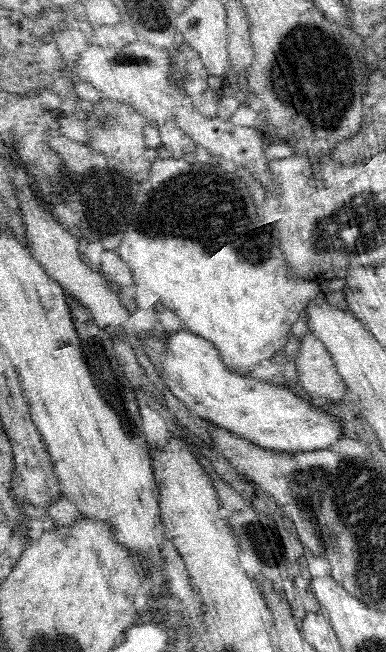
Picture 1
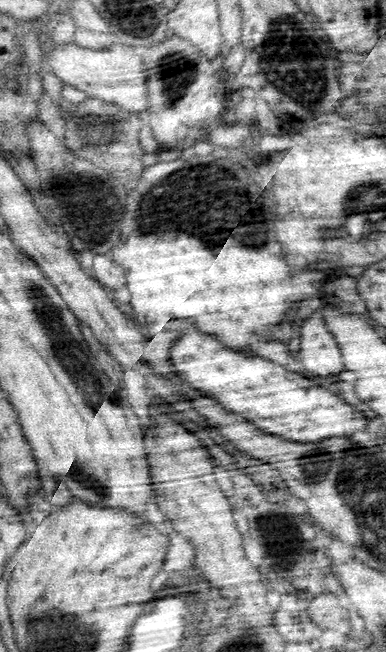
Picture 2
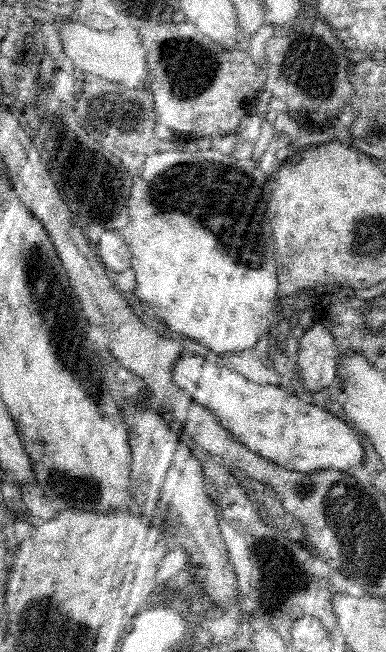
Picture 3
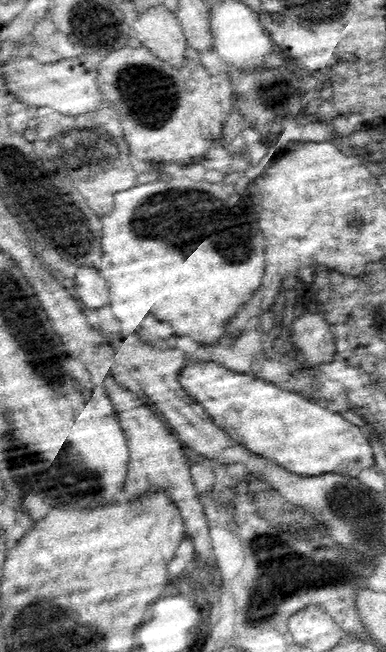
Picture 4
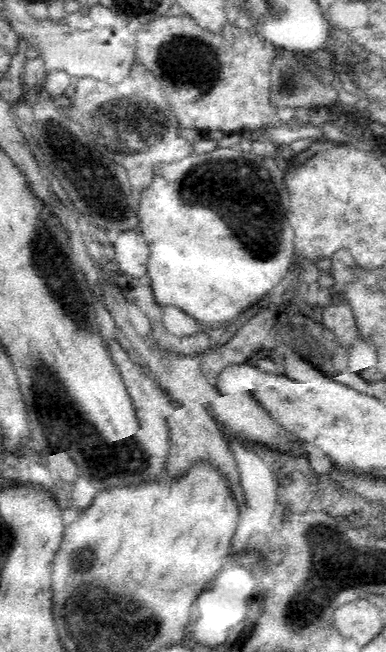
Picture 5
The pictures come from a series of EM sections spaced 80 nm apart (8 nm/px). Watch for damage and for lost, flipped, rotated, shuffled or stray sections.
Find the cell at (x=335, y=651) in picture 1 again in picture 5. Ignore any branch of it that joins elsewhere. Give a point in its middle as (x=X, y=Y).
(x=360, y=620)

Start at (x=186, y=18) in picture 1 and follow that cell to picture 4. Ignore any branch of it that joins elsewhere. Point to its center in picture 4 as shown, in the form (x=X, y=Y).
(x=159, y=29)

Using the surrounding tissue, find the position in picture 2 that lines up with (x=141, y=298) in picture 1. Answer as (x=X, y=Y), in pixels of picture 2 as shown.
(x=138, y=304)

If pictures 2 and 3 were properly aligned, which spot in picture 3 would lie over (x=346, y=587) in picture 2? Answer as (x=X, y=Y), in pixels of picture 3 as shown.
(x=330, y=612)

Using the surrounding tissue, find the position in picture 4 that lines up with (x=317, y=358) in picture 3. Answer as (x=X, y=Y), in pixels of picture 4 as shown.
(x=309, y=353)

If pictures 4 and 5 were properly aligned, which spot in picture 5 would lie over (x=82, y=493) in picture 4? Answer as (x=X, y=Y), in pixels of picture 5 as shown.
(x=132, y=484)

